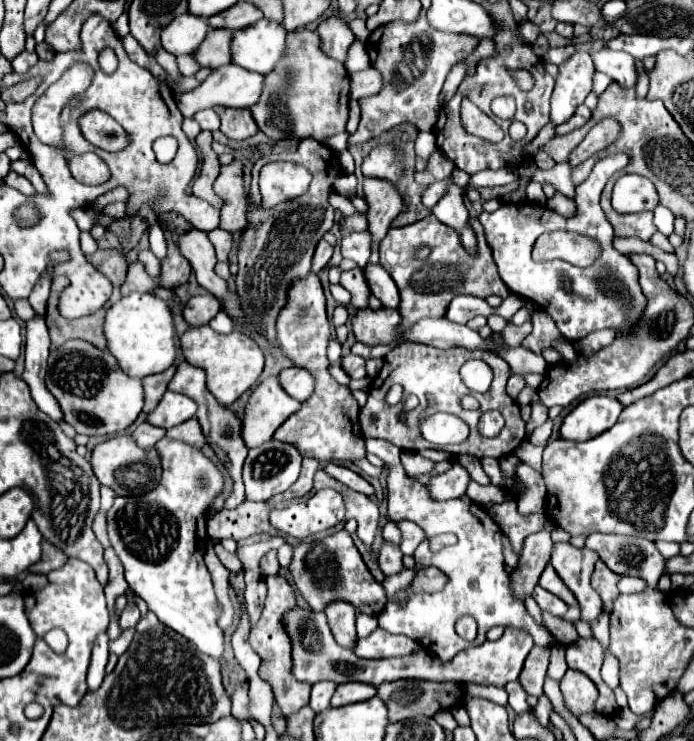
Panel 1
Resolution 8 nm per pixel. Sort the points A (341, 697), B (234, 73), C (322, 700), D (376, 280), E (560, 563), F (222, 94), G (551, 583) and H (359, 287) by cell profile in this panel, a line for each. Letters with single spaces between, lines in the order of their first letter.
A
B F
C
D
E
G
H

